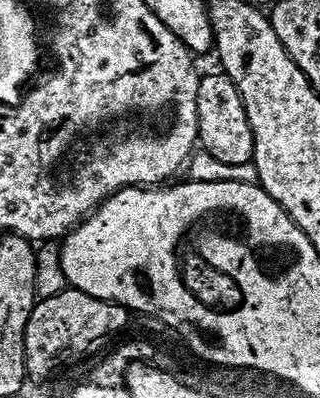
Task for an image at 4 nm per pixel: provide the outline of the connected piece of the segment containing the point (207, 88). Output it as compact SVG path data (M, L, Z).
M223 72L209 74L197 83L197 137L202 151L209 153L223 164L243 164L253 157L253 137L251 124L247 124L247 112L235 84Z

